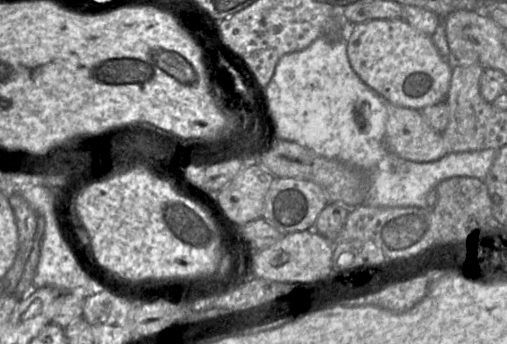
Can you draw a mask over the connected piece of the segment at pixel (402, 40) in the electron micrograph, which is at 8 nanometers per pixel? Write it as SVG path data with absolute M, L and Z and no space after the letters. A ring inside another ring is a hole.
M402 18L354 24L347 41L347 55L361 80L392 104L422 110L446 99L451 65L439 54L431 36L416 30Z

